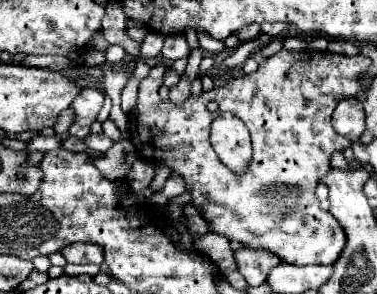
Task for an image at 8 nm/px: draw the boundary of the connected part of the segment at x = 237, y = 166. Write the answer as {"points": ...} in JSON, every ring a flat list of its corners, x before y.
{"points":[[229,112,219,114,212,122,210,143,234,175,242,175,252,161,250,133,246,133,243,121]]}

